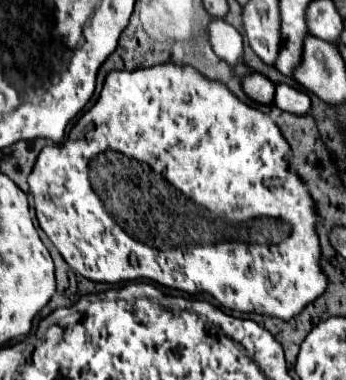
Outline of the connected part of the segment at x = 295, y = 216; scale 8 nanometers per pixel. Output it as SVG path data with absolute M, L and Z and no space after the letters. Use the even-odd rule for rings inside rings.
M167 61L163 65L139 71L111 71L105 77L103 91L97 103L87 113L83 113L81 121L75 125L73 139L65 141L63 145L43 147L29 175L29 187L35 199L35 211L41 229L69 263L69 267L85 279L103 283L149 279L163 287L185 291L189 295L211 295L219 301L221 307L229 311L263 313L289 321L299 315L307 303L321 297L327 289L327 275L319 267L321 243L317 235L317 203L315 199L311 199L311 193L307 191L303 179L289 167L289 163L291 147L267 113L243 103L223 81L207 79L193 65L179 65L175 61ZM201 187L215 187L213 203L203 203Z

